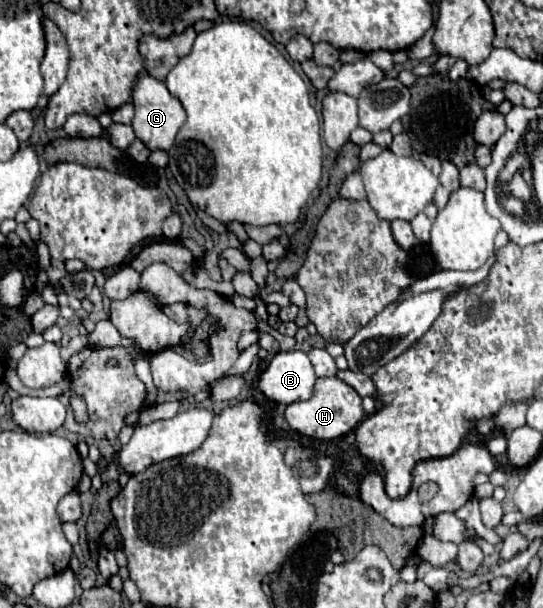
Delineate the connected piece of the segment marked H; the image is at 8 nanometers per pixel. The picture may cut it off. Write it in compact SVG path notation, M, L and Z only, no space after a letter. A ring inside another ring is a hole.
M326 377L326 379L316 379L312 397L308 401L288 405L284 411L284 419L294 431L298 431L306 437L332 441L336 437L346 435L348 431L352 431L364 419L364 411L360 405L360 395L356 395L356 391L352 391L352 387L348 387L342 379Z

